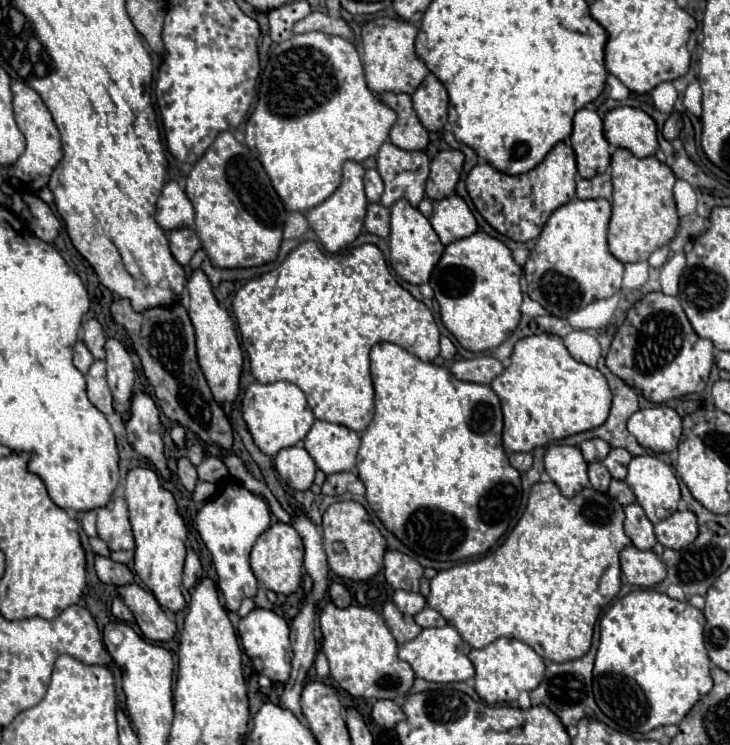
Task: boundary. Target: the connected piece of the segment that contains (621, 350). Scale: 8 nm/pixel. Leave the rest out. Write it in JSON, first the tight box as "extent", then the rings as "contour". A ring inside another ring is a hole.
{"extent":[606,293,714,403],"contour":[[[648,293],[638,303],[632,305],[632,309],[626,313],[624,323],[614,335],[614,341],[610,345],[610,351],[606,355],[606,367],[620,377],[628,387],[636,387],[642,391],[642,395],[652,403],[664,403],[670,399],[678,399],[688,393],[702,393],[702,389],[708,383],[710,369],[714,365],[712,357],[714,345],[708,339],[702,339],[692,329],[680,301],[676,297],[664,295],[664,293]]]}

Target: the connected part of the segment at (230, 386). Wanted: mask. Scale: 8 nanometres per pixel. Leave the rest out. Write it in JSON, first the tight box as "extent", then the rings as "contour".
{"extent":[186,269,242,403],"contour":[[[196,269],[192,271],[188,283],[186,283],[188,291],[190,291],[190,319],[192,325],[196,329],[196,347],[198,347],[198,363],[204,371],[204,377],[216,397],[216,401],[224,403],[224,401],[234,401],[238,395],[238,385],[240,385],[240,371],[242,371],[242,349],[234,331],[234,321],[228,315],[226,309],[222,309],[212,293],[212,285],[210,279],[206,277],[204,271]]]}

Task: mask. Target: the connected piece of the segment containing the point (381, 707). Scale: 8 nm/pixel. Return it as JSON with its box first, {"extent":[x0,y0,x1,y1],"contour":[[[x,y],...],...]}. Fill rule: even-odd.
{"extent":[372,699,404,727],"contour":[[[384,699],[384,701],[376,701],[376,705],[372,707],[372,719],[382,727],[394,727],[404,719],[404,711],[394,701]]]}

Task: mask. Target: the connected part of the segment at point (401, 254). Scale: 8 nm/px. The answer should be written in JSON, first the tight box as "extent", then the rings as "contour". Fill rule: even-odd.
{"extent":[390,199,444,285],"contour":[[[400,199],[390,208],[390,265],[402,277],[404,281],[412,285],[428,283],[430,271],[436,267],[444,251],[444,245],[440,243],[438,235],[434,233],[430,221],[414,209],[408,201]]]}

